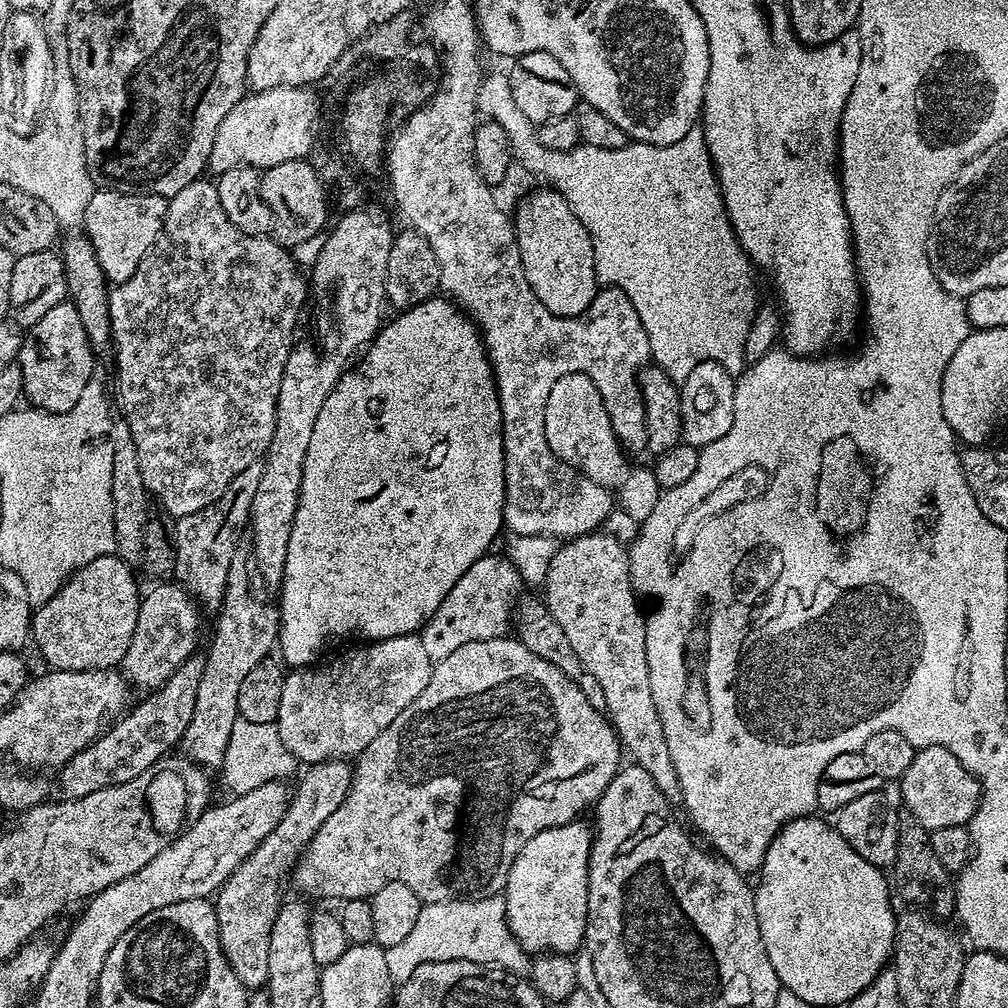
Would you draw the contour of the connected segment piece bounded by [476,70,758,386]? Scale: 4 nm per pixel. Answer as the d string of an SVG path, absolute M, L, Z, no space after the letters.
M489 71L483 77L476 95L476 106L481 117L494 121L506 130L511 148L511 159L517 165L520 163L528 172L537 168L548 179L545 181L557 192L564 195L566 202L582 222L582 226L586 226L594 246L594 270L596 271L597 281L604 286L622 289L630 298L634 310L641 318L642 326L645 327L652 352L651 359L654 361L655 367L661 368L672 379L672 383L677 386L683 384L686 374L690 374L690 370L694 370L694 366L698 366L698 362L706 362L707 360L721 364L733 378L739 377L746 367L747 334L750 333L752 320L755 318L758 309L758 301L756 302L756 275L758 275L758 272L752 259L742 250L742 246L732 229L732 223L728 220L728 211L724 208L724 199L720 196L720 186L716 183L716 170L712 166L712 155L708 153L703 127L695 126L684 138L680 138L678 142L673 142L670 145L629 142L618 150L602 150L598 146L590 146L581 142L575 148L571 148L569 152L555 152L546 146L542 146L542 142L538 142L536 137L537 125L532 124L530 118L526 118L524 111L518 107L518 102L514 102L514 94L510 91L507 71L492 73Z

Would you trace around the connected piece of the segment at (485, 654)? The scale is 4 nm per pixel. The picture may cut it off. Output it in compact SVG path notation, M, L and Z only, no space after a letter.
M511 635L466 642L466 646L458 646L454 654L435 661L430 674L430 682L426 682L426 690L366 746L354 760L352 787L345 801L338 806L334 814L323 822L314 834L304 851L299 855L294 869L291 871L290 884L293 884L305 897L325 896L328 900L345 902L352 899L367 900L386 886L386 882L402 882L402 886L410 886L419 898L421 905L434 902L450 902L451 900L477 900L487 896L498 896L503 893L510 866L514 858L538 834L547 828L573 823L579 812L593 807L600 795L610 786L622 767L622 745L616 736L616 731L605 713L599 708L590 706L586 694L558 666L546 662L546 658L538 658L530 649Z

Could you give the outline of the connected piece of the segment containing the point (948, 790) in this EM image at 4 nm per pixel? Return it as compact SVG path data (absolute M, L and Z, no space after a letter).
M930 746L917 751L914 762L910 762L906 774L898 781L900 796L904 799L903 807L926 829L942 826L967 825L980 806L980 781L950 750L942 746Z

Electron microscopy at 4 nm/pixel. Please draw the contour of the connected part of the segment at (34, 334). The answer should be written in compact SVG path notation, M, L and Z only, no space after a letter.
M65 302L38 318L33 328L23 333L18 363L22 370L23 399L42 412L69 412L82 398L82 390L94 379L94 353L86 338L76 305Z

